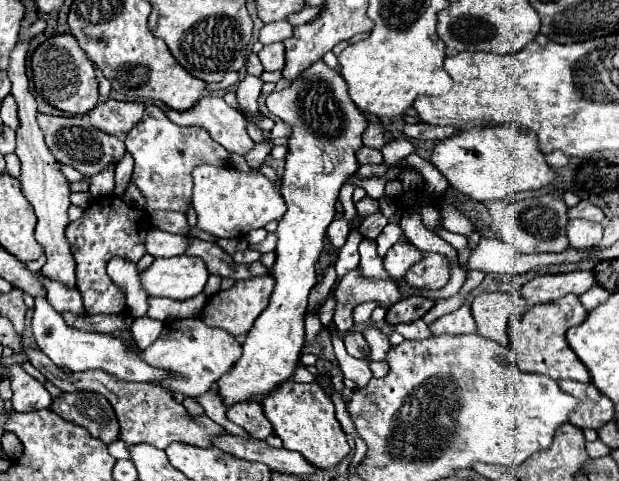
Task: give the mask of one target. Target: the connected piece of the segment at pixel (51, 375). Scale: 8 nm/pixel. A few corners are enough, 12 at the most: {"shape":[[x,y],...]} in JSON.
{"shape":[[40,349],[28,361],[62,391],[112,403],[126,445],[214,447],[226,433],[188,415],[156,383],[122,383],[104,371],[70,373]]}

